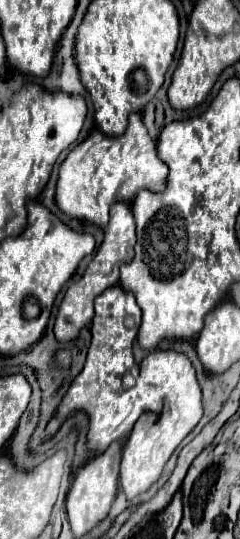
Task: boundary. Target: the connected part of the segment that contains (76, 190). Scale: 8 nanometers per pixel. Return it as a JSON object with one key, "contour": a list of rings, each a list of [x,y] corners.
{"contour":[[[132,113],[124,135],[106,137],[100,131],[92,131],[78,147],[68,153],[68,157],[60,165],[56,205],[70,217],[106,227],[110,207],[114,203],[130,203],[142,189],[164,191],[166,181],[168,167],[156,155],[156,141],[148,135],[148,129],[142,123],[142,115]]]}

